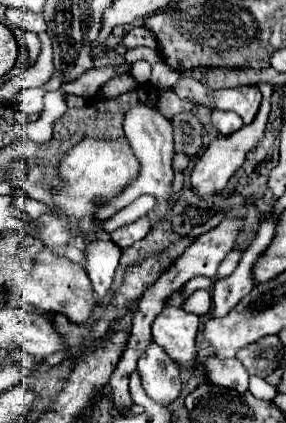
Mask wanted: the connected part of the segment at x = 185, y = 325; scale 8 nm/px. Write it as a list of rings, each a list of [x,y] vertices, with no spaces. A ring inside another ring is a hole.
[[[165,306],[163,312],[157,316],[157,320],[153,322],[153,342],[159,344],[169,354],[169,358],[177,362],[181,370],[197,368],[197,342],[195,342],[197,332],[199,332],[199,318],[195,314],[185,312],[183,308]]]

